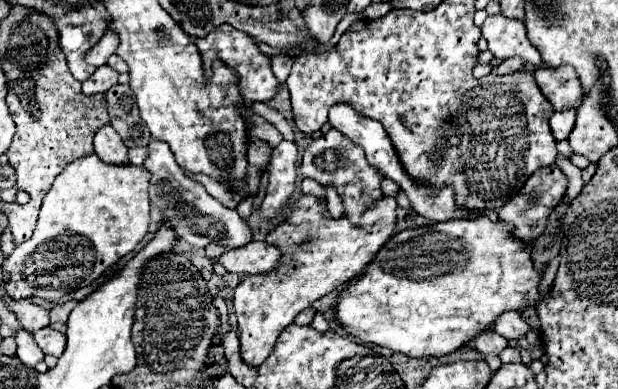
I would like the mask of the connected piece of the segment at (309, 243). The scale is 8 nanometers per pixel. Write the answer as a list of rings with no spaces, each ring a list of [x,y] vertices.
[[[302,195],[296,203],[290,205],[288,217],[284,223],[280,223],[278,227],[274,227],[268,235],[266,235],[266,243],[274,245],[280,249],[282,257],[278,261],[278,267],[262,273],[262,275],[246,275],[242,279],[242,283],[234,289],[234,311],[236,311],[236,319],[238,319],[238,335],[240,335],[240,353],[242,359],[252,365],[258,367],[268,353],[272,351],[280,331],[290,325],[294,321],[294,317],[304,311],[312,301],[328,295],[330,291],[338,289],[340,285],[344,285],[346,281],[354,279],[356,275],[360,275],[366,265],[374,259],[374,255],[380,251],[380,247],[390,239],[390,235],[394,233],[396,227],[396,199],[382,195],[380,199],[376,199],[364,213],[362,213],[362,223],[360,225],[352,225],[348,215],[342,215],[338,219],[334,219],[328,209],[326,209],[326,201],[318,199],[314,195]]]

